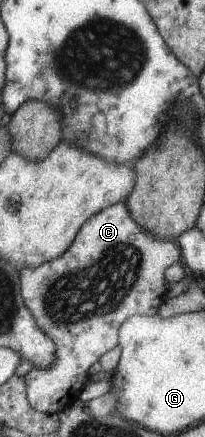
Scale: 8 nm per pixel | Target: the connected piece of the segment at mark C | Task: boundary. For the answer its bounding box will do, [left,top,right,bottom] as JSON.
[19,200,180,414]

